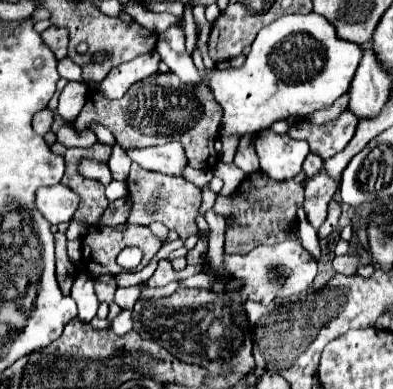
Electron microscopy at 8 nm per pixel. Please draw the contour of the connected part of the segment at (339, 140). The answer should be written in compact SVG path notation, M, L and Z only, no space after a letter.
M345 109L337 119L323 123L323 125L313 125L305 119L299 119L289 127L287 133L293 139L303 139L303 141L307 139L311 153L315 153L323 159L329 159L335 153L339 153L353 139L357 123L359 123L357 115L349 109Z

